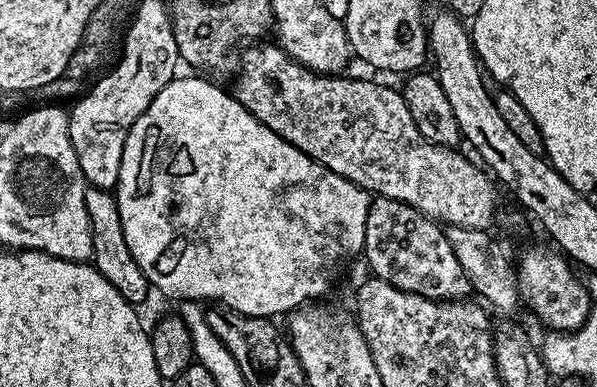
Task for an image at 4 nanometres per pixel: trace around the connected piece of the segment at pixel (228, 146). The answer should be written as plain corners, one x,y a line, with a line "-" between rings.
177,76
154,96
154,100
146,108
142,116
130,128
130,136
126,136
126,148
122,148
122,168
120,183
115,188
118,212
122,216
122,232
126,232
126,240
130,252
142,272
153,287
156,286
220,286
219,301
232,310
242,312
246,316
275,319
276,314
287,316
298,306
311,303
319,294
324,294
332,286
332,281
340,274
340,265
347,258
352,258
364,249
366,236
366,216
370,205
368,191
342,176
330,172
322,164
318,164
306,152
294,148
282,136
278,136
270,128
262,125
256,117
246,109
231,93
228,94
220,86
207,82
207,77

